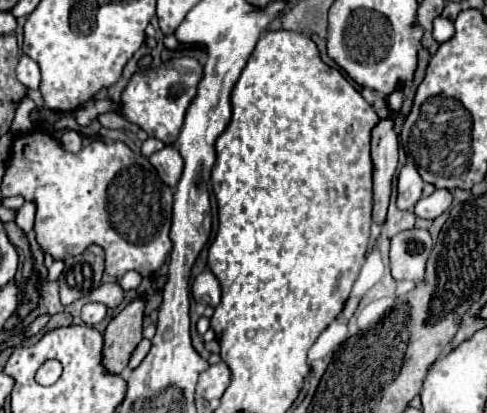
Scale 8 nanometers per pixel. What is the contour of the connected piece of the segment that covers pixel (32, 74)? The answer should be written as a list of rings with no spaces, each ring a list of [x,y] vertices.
[[[20,57],[20,63],[16,67],[16,75],[18,75],[18,81],[28,87],[28,89],[40,89],[40,81],[42,81],[42,75],[40,75],[40,67],[34,59],[30,57]]]

